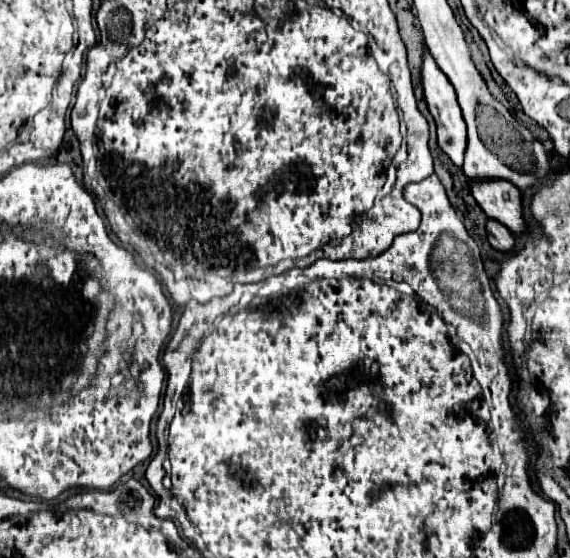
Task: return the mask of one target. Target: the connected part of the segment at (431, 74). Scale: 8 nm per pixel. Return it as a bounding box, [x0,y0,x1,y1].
[423,49,467,167]

